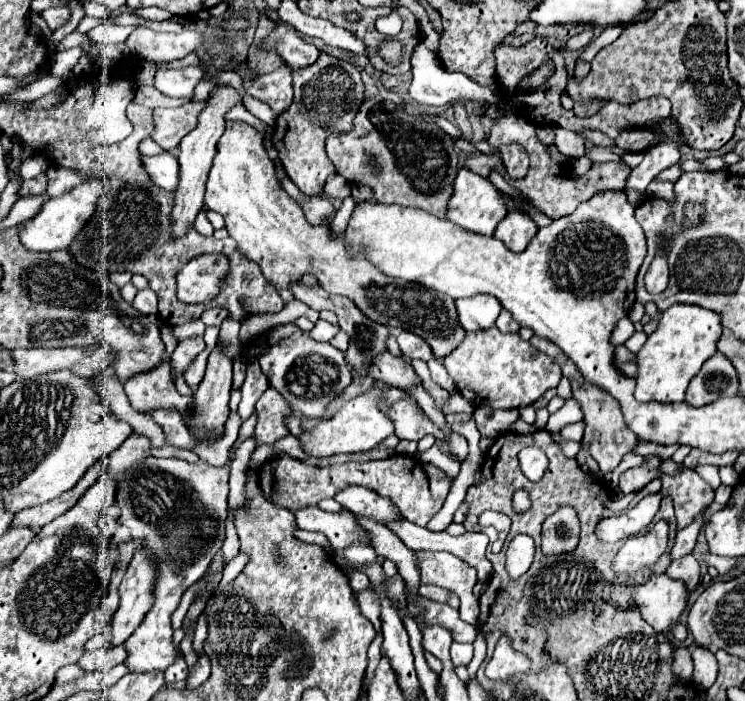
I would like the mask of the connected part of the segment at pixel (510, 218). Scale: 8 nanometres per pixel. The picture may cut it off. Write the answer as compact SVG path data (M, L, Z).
M512 210L498 224L498 230L494 232L494 236L498 240L502 240L510 250L522 252L522 250L526 250L530 240L536 236L536 232L538 232L538 226L530 218L530 214L526 214L522 210Z

